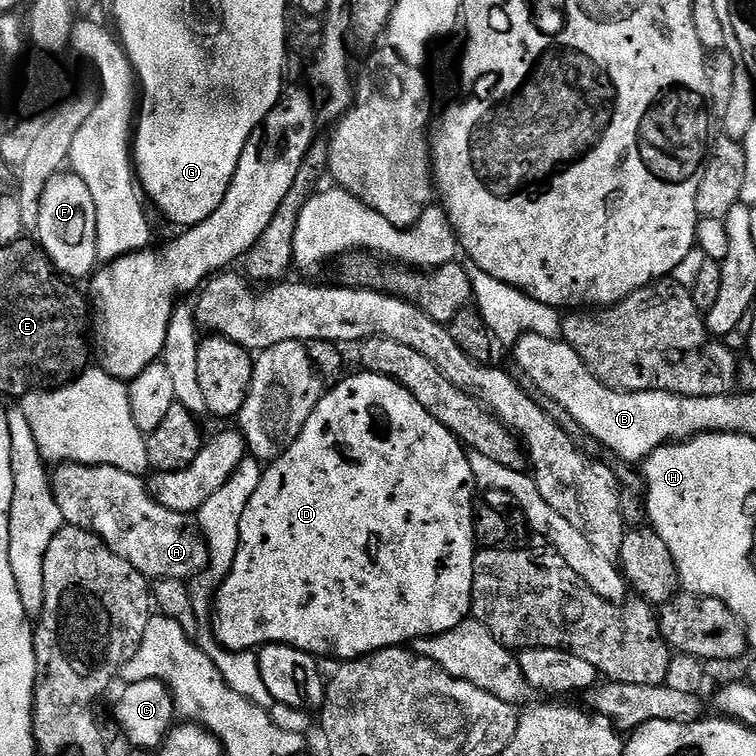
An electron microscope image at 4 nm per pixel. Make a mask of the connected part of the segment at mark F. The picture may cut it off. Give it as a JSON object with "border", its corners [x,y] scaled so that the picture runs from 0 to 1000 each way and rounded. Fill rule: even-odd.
{"border":[[[81,225],[66,235],[53,263],[46,316],[81,365],[97,373],[120,366],[130,353],[130,294],[119,246],[108,241],[102,228]]]}

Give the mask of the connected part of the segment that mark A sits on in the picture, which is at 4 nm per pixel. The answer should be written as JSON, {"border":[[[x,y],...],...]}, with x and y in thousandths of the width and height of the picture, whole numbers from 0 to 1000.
{"border":[[[81,614],[67,626],[66,634],[69,656],[85,681],[85,692],[112,698],[135,712],[153,733],[167,738],[180,754],[194,762],[197,769],[235,766],[249,770],[275,750],[275,722],[266,709],[261,684],[210,667],[201,657],[197,642],[187,631],[167,627],[167,622],[156,622],[151,616]]]}

